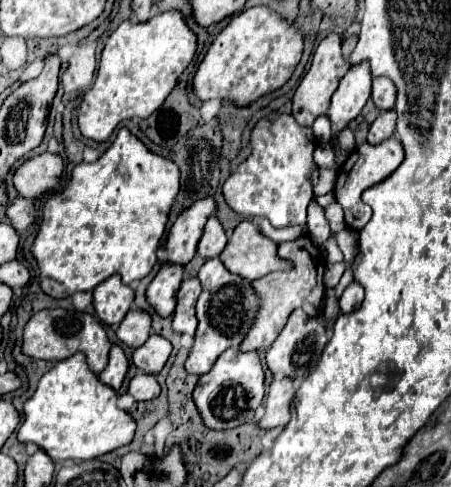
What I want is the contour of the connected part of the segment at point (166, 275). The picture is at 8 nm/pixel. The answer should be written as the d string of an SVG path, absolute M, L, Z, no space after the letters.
M161 265L159 273L147 287L147 301L157 315L169 317L175 311L181 281L183 281L181 265Z

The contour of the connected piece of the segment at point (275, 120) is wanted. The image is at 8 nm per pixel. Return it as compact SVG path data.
M273 113L261 119L251 133L251 155L229 175L223 195L235 213L245 217L263 215L273 227L305 225L307 205L313 197L309 173L315 167L313 151L317 139L309 127L299 127L291 115Z

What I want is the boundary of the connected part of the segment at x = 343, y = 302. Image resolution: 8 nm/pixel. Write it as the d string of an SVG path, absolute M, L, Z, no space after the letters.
M351 283L339 299L339 309L341 313L351 313L361 305L361 301L363 301L363 287L359 287L357 283Z

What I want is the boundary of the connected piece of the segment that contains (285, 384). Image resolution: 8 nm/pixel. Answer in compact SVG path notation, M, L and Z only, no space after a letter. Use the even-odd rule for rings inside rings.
M275 379L265 395L265 415L259 419L259 429L285 427L289 419L289 403L295 395L291 379Z

